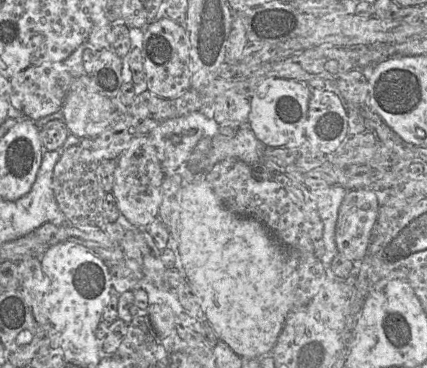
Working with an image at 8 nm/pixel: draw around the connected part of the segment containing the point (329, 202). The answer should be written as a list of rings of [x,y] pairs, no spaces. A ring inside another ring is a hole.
[[[316,185],[310,187],[309,192],[323,224],[323,254],[320,261],[328,275],[334,256],[339,254],[335,242],[335,228],[338,211],[347,190],[341,185]]]

